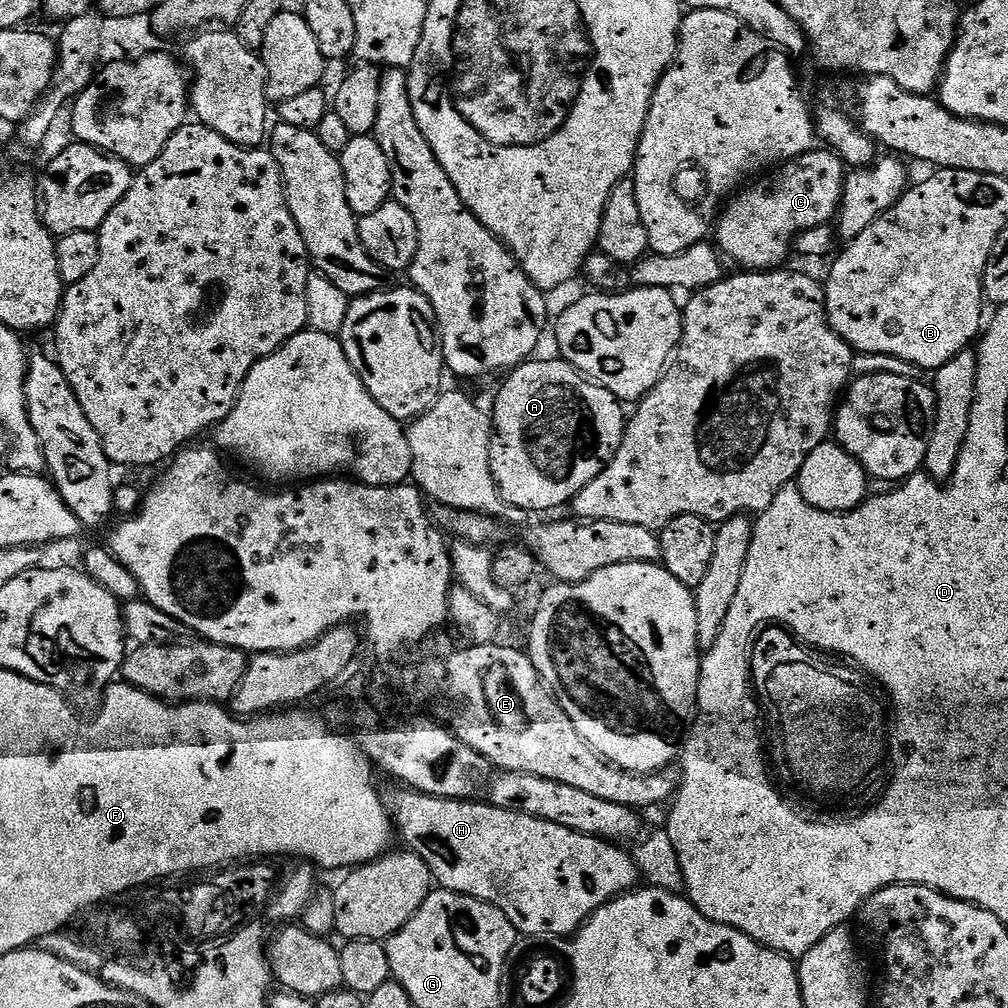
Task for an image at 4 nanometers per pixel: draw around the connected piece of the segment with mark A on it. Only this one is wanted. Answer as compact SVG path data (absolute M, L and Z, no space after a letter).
M529 358L520 364L517 368L511 369L503 377L504 385L500 388L500 393L496 396L496 405L490 408L490 419L492 422L492 441L490 442L490 470L496 483L496 489L500 491L500 497L504 499L505 505L516 508L525 508L528 512L544 512L547 508L560 508L567 505L575 498L582 489L608 465L614 458L618 446L624 437L626 427L626 412L624 416L625 405L617 400L616 395L610 390L606 390L602 385L588 379L584 373L580 372L572 364L563 358L556 360L536 360Z

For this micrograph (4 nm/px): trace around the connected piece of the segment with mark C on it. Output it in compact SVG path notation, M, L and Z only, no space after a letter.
M823 151L804 152L801 156L795 156L793 160L783 161L767 174L761 175L759 178L753 179L747 186L741 187L723 205L714 224L714 236L716 232L714 240L721 253L729 261L737 260L738 263L745 264L743 267L748 270L779 269L783 265L780 263L787 258L788 251L790 253L793 251L797 234L810 230L814 226L832 224L837 219L840 211L840 199L844 193L846 165L835 152Z

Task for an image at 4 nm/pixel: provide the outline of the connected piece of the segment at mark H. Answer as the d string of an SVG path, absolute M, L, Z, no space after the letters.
M400 790L390 796L390 815L398 827L398 832L404 835L404 840L411 851L417 852L426 862L428 869L432 871L432 879L441 889L448 889L454 892L461 892L462 895L473 896L483 900L486 904L492 904L501 912L506 914L508 921L516 928L520 936L555 936L571 937L579 929L580 925L588 919L592 913L597 912L602 905L609 904L618 896L623 896L625 892L633 891L641 879L639 868L631 851L623 852L623 847L607 840L600 840L597 836L587 836L578 834L574 830L566 830L566 826L558 826L554 822L546 822L537 816L527 816L524 812L515 812L499 808L487 802L473 802L472 800L447 800L441 796L428 796L424 792L414 792L411 790Z

